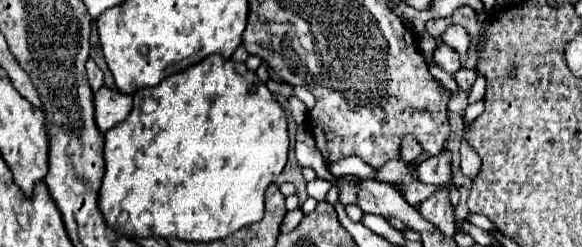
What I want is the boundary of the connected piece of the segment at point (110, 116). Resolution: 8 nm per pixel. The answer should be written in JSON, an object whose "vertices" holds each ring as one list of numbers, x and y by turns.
{"vertices":[[100,87,94,93,94,121,100,133,106,133,112,125,120,123,132,109,130,95,122,95,108,87]]}

